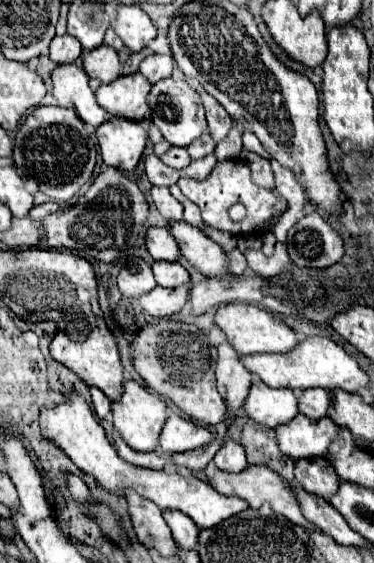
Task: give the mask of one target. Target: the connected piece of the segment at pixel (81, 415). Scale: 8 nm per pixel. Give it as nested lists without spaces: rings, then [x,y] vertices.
[[[71,394],[61,404],[53,408],[41,408],[39,416],[41,434],[49,438],[55,446],[59,446],[71,462],[83,470],[85,474],[91,474],[105,490],[113,494],[121,494],[123,488],[137,490],[143,498],[153,500],[161,510],[181,510],[187,514],[199,528],[213,528],[221,520],[239,514],[249,504],[237,496],[223,496],[215,492],[207,482],[195,478],[195,476],[181,476],[181,474],[169,474],[165,470],[151,470],[151,468],[139,468],[119,458],[115,446],[109,444],[103,426],[93,418],[87,402],[79,394]]]

